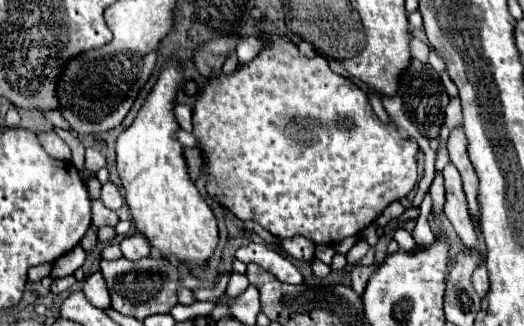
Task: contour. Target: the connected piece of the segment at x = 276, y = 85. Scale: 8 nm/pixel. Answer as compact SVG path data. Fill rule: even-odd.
M259 33L263 39L263 51L257 53L257 57L251 63L241 63L233 75L211 75L203 89L201 95L197 95L195 107L193 107L193 135L197 137L199 149L205 153L207 159L207 193L213 201L219 205L227 207L237 219L241 221L255 221L267 231L271 231L279 239L291 239L291 237L305 237L313 241L315 245L335 245L343 241L345 237L359 235L365 227L369 227L381 213L383 209L393 203L403 199L417 183L417 161L415 155L419 151L417 143L407 139L395 125L385 125L379 121L379 117L373 113L371 103L367 99L367 93L357 87L355 81L331 71L329 63L325 57L315 55L307 57L301 55L297 45L291 41L285 41L273 33Z

